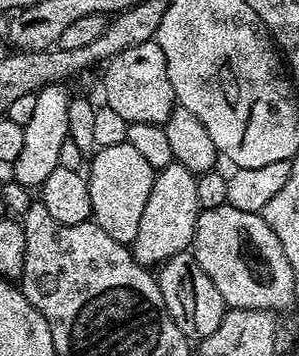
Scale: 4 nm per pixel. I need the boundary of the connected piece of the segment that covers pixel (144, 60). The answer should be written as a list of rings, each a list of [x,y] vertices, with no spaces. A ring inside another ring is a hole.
[[[154,39],[143,45],[130,46],[123,53],[112,57],[106,65],[107,73],[103,76],[103,96],[106,107],[117,110],[128,124],[147,122],[164,125],[169,114],[177,106],[175,91],[169,82],[165,66],[165,54]]]

